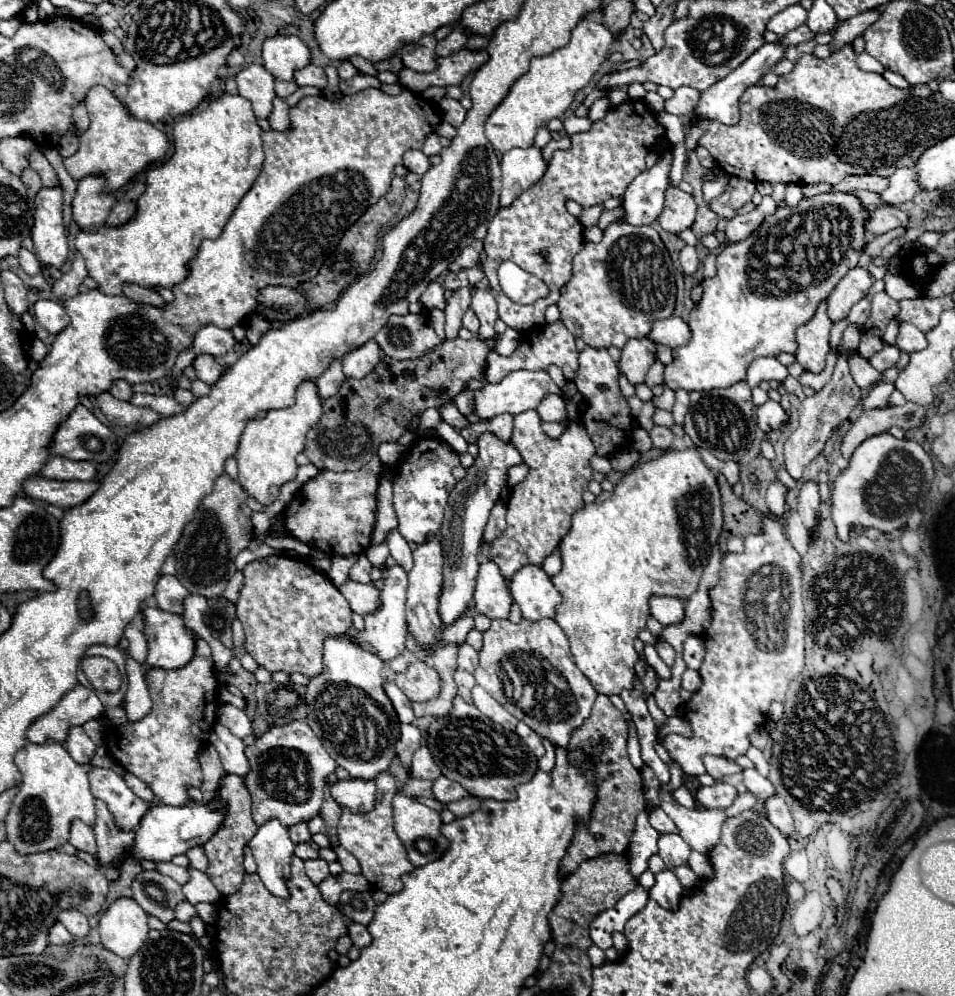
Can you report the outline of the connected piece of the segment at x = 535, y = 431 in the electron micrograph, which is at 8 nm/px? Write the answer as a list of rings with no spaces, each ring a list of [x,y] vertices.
[[[524,411],[514,417],[510,443],[522,455],[522,463],[528,467],[528,477],[512,489],[508,499],[508,529],[490,545],[492,561],[498,563],[502,575],[508,579],[512,579],[512,575],[526,563],[542,565],[560,545],[560,539],[570,529],[572,513],[584,505],[582,493],[592,481],[590,459],[596,455],[580,421],[570,421],[564,433],[552,439],[542,431],[536,411]]]

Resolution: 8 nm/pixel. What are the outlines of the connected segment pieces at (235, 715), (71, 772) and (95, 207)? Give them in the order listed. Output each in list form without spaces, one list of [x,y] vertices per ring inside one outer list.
[[[224,705],[220,707],[218,711],[218,723],[228,727],[236,737],[244,739],[244,737],[250,737],[254,731],[252,731],[252,723],[250,719],[246,717],[246,713],[234,705]]]
[[[48,741],[44,745],[28,743],[26,747],[22,747],[16,753],[16,765],[22,771],[24,779],[16,797],[12,799],[10,813],[6,817],[6,839],[22,855],[46,853],[62,847],[68,841],[70,825],[74,819],[80,819],[92,827],[96,821],[96,809],[94,795],[90,793],[88,771],[92,767],[110,767],[112,763],[114,757],[110,757],[104,745],[98,747],[94,759],[88,765],[74,763],[64,745],[56,741]]]
[[[88,175],[78,181],[72,201],[72,217],[82,231],[98,231],[114,205],[114,197],[104,191],[106,179],[102,175]]]

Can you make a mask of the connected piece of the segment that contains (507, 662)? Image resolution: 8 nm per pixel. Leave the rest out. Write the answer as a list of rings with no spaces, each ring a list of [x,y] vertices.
[[[494,619],[492,627],[484,633],[484,647],[478,655],[480,667],[474,673],[476,683],[482,685],[518,721],[524,721],[540,737],[548,739],[554,747],[566,749],[574,729],[578,729],[586,721],[586,717],[590,717],[596,691],[588,677],[574,665],[568,639],[564,631],[558,627],[558,623],[552,619],[542,619],[536,623],[522,619],[522,623],[514,625],[508,619]]]

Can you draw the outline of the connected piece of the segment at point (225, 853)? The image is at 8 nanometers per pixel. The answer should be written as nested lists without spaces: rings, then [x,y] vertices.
[[[224,775],[222,777],[222,783],[220,783],[220,789],[218,789],[218,797],[228,805],[228,815],[224,819],[224,825],[216,831],[216,835],[204,845],[204,851],[208,855],[208,877],[210,881],[214,883],[214,887],[224,893],[224,895],[230,895],[230,893],[236,893],[242,885],[242,879],[244,879],[244,867],[242,867],[242,861],[244,861],[244,847],[248,845],[248,841],[254,837],[254,833],[258,831],[254,819],[252,819],[252,811],[250,811],[250,795],[242,783],[240,777],[236,775]]]

